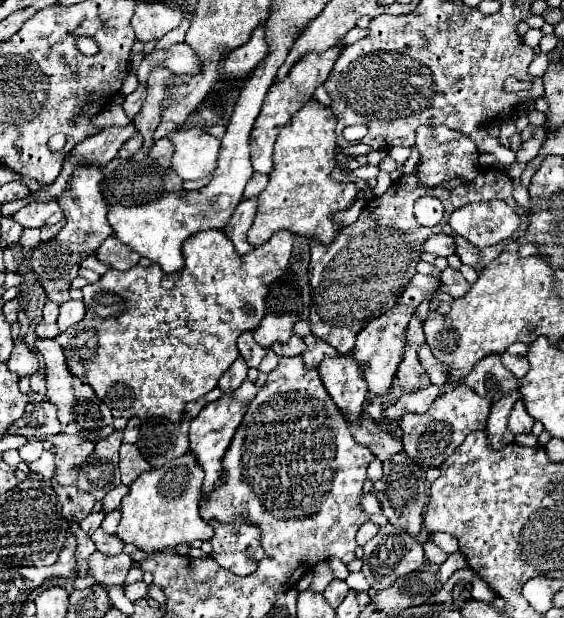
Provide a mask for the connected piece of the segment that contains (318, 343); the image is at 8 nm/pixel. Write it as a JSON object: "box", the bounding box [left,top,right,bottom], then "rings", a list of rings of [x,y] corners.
{"box":[303,334,337,368],"rings":[[[309,334],[305,338],[305,344],[307,344],[307,352],[303,354],[303,362],[307,368],[317,368],[319,362],[327,356],[337,356],[337,350],[333,346],[327,346],[327,342],[323,342],[321,338]]]}

